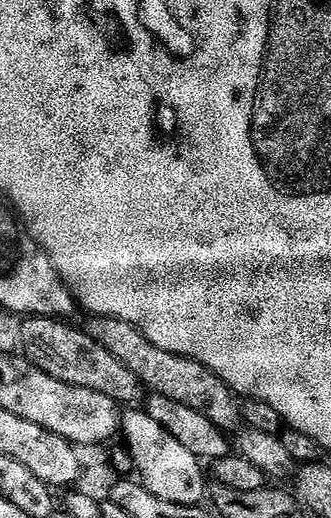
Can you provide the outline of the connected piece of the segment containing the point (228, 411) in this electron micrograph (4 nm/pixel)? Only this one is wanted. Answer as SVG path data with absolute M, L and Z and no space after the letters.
M95 317L90 321L92 323L91 327L89 326L89 334L101 345L105 345L105 349L109 349L109 353L113 353L113 357L117 357L121 365L133 369L140 384L148 386L150 392L172 398L189 409L203 412L205 417L224 433L232 433L231 431L241 427L240 400L227 383L221 381L221 377L214 375L205 365L195 359L157 349L157 345L153 345L153 341L144 337L136 327L120 319Z

